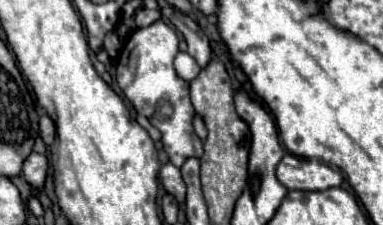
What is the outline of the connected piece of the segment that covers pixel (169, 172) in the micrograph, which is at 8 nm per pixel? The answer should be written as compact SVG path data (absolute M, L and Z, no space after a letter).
M168 162L160 168L160 180L162 180L162 186L166 188L166 192L170 192L180 204L184 204L186 186L184 186L184 180L180 176L180 170L174 164Z

